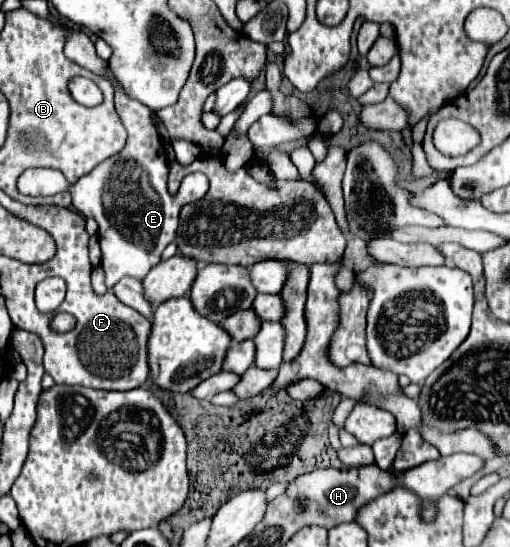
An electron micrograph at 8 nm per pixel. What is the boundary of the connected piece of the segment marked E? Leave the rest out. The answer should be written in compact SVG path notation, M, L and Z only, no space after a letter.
M105 69L103 75L115 89L115 109L129 137L121 153L99 163L89 175L71 185L69 193L73 195L75 211L79 211L81 215L91 215L99 223L97 237L103 253L101 269L105 271L105 285L111 289L125 275L143 279L147 271L161 261L163 249L175 241L179 209L207 193L207 177L203 173L187 175L181 183L179 193L171 197L167 191L169 161L163 149L161 135L157 133L157 127L153 123L153 111L139 101L129 99L109 69Z

